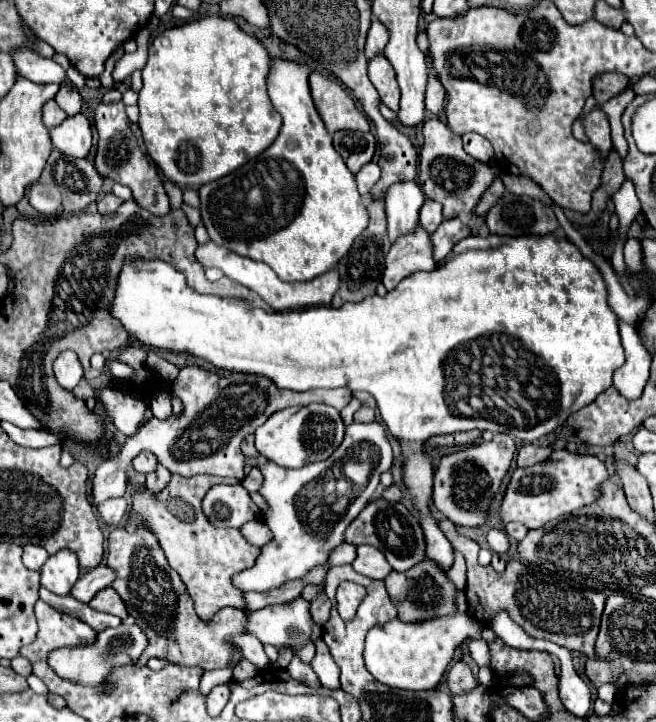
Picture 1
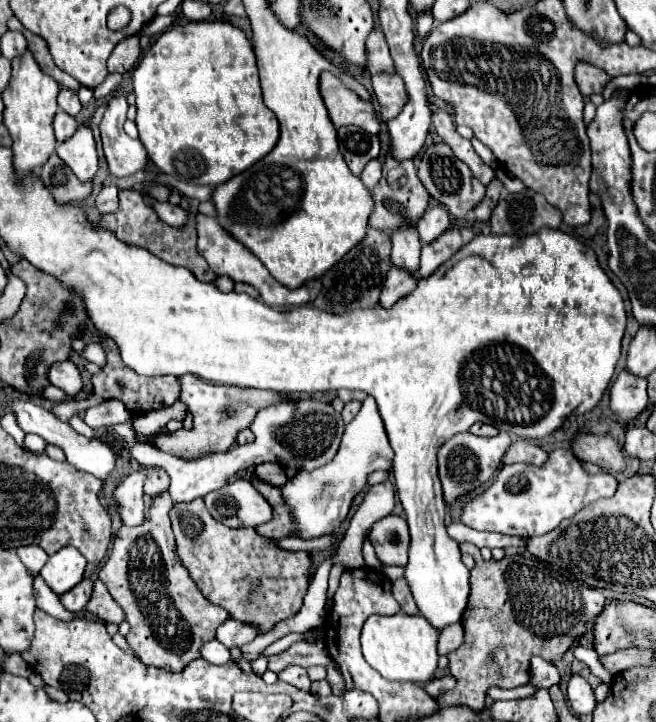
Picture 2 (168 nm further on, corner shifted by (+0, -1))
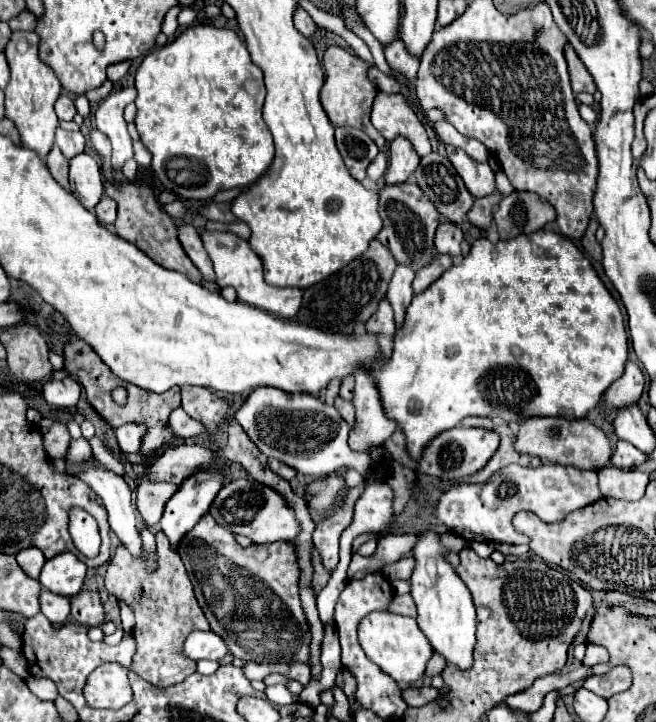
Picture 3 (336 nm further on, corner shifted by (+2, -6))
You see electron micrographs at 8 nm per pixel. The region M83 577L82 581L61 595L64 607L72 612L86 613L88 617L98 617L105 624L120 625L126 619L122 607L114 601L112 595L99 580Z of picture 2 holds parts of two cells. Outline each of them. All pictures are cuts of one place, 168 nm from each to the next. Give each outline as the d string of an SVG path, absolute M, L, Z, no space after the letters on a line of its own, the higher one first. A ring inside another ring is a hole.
M89 576L83 577L78 585L72 587L66 594L61 595L61 601L64 604L64 607L67 607L68 610L79 612L81 614L86 610L87 603L94 590L95 582L94 577L91 579L88 578Z
M95 579L94 590L84 613L88 617L98 617L107 625L109 623L120 625L126 619L122 607L114 601L104 583L99 582L97 579Z

